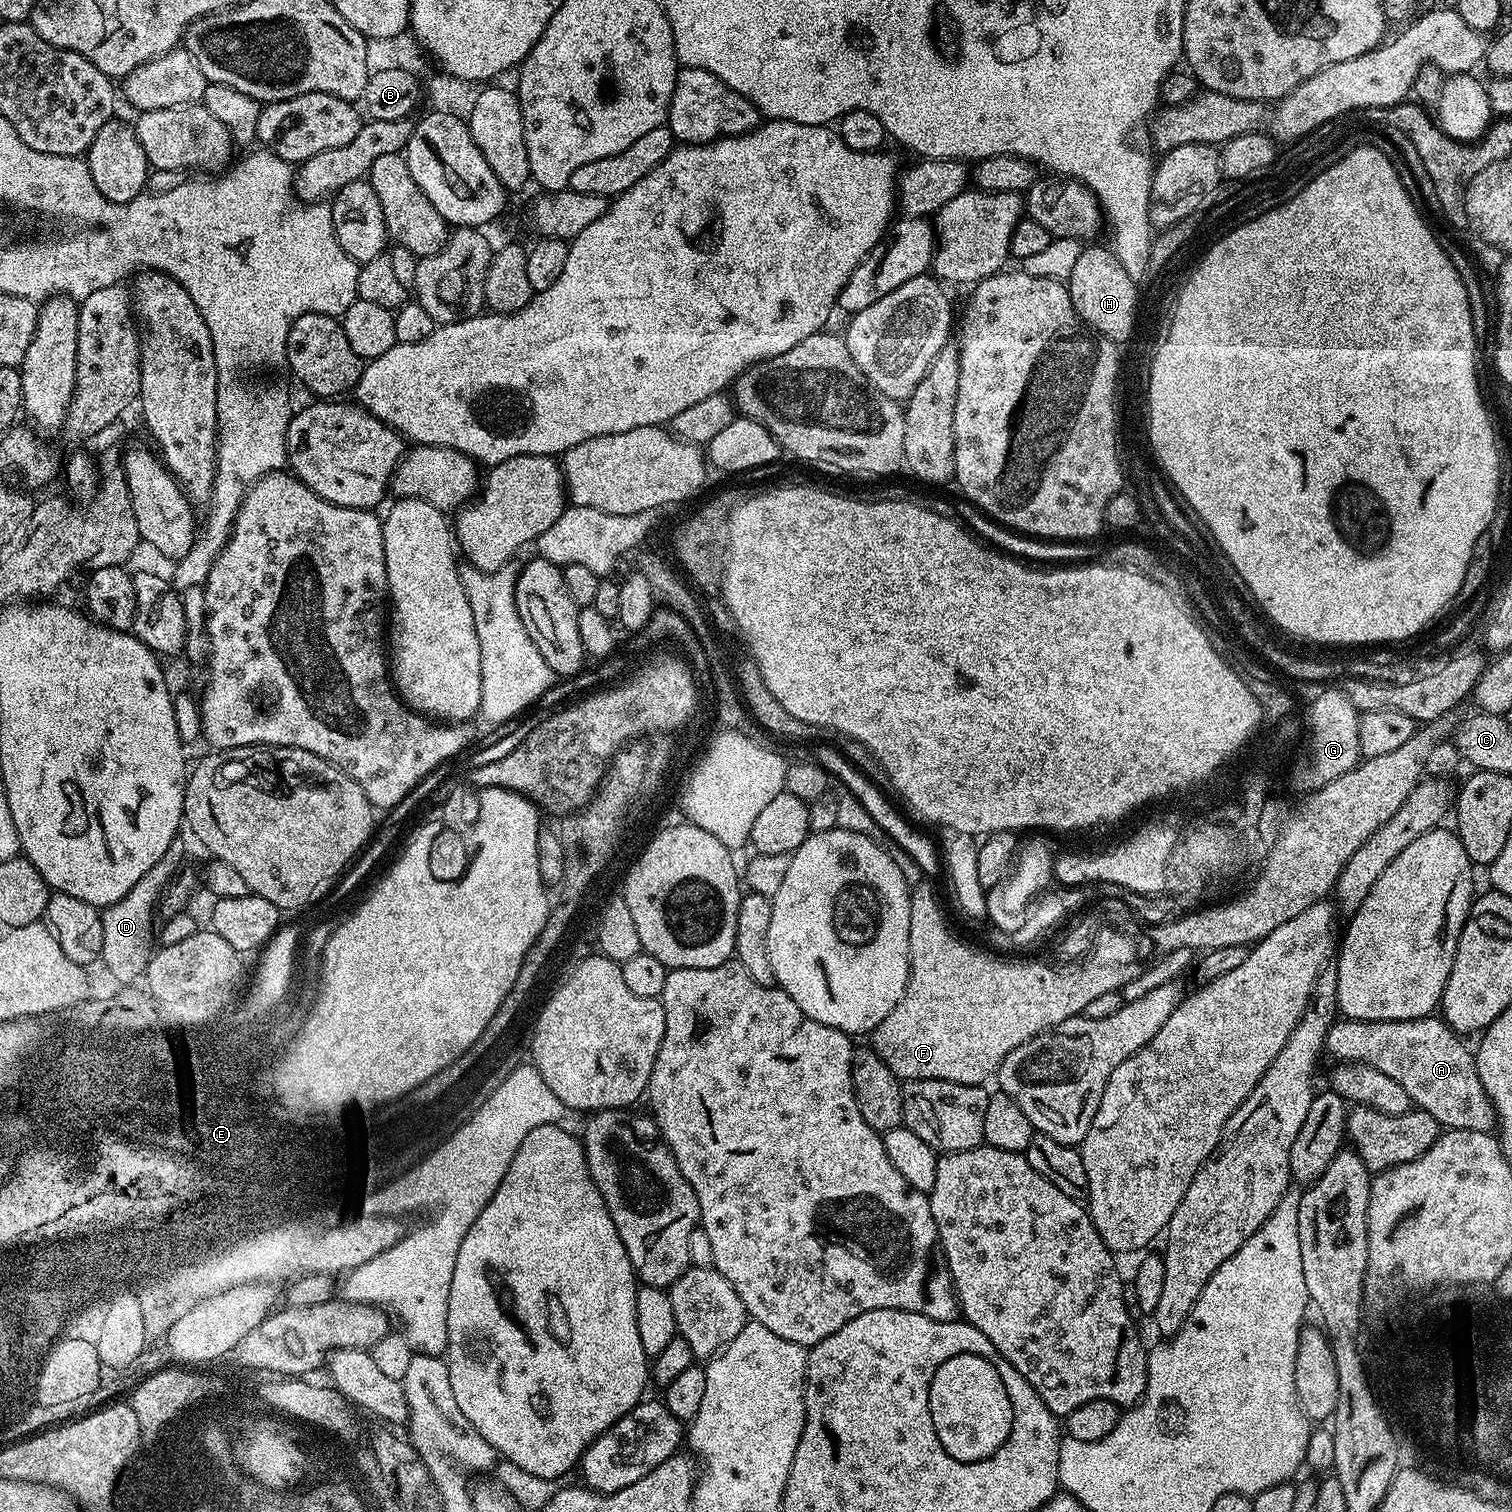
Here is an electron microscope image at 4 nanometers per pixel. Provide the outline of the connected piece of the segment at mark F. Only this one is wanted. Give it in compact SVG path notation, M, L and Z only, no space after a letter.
M923 882L911 889L910 974L904 996L870 1034L870 1047L901 1081L945 1080L983 1085L988 1082L984 1080L995 1077L1010 1050L1022 1046L1022 1042L1039 1032L1066 1022L1066 1018L1081 1015L1090 1001L1082 994L1083 987L1072 988L1072 972L1054 972L1052 966L1034 964L1030 958L992 957L988 952L963 944L948 929L944 912L928 884L931 883Z

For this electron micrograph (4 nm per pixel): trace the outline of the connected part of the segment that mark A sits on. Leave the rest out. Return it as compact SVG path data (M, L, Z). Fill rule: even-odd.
M1435 1015L1423 1016L1417 1020L1349 1020L1347 1018L1337 1019L1332 1029L1328 1031L1328 1042L1326 1045L1327 1055L1333 1056L1333 1061L1343 1062L1346 1064L1365 1064L1366 1066L1374 1066L1374 1070L1382 1070L1382 1074L1387 1074L1389 1078L1394 1078L1394 1082L1398 1082L1398 1086L1402 1086L1402 1090L1406 1090L1406 1094L1412 1099L1413 1105L1419 1111L1430 1114L1430 1118L1434 1118L1441 1126L1441 1129L1451 1130L1461 1128L1462 1130L1478 1130L1479 1132L1492 1132L1496 1128L1496 1111L1490 1102L1490 1098L1486 1094L1486 1090L1482 1088L1482 1078L1478 1076L1476 1069L1476 1058L1473 1049L1467 1048L1463 1044L1461 1037L1453 1032L1443 1019L1437 1018Z

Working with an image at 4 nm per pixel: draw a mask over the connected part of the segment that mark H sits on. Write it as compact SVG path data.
M1083 247L1066 283L1070 302L1074 302L1074 310L1096 335L1104 336L1113 342L1128 340L1134 336L1138 328L1138 320L1136 322L1136 303L1140 300L1139 294L1136 293L1138 284L1130 278L1130 274L1126 274L1122 262L1118 262L1111 247Z

